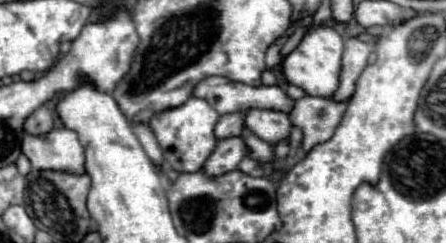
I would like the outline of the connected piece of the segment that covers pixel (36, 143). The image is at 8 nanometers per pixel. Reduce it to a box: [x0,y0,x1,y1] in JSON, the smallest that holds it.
[22,129,84,175]

